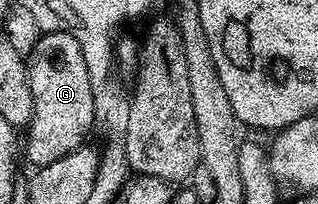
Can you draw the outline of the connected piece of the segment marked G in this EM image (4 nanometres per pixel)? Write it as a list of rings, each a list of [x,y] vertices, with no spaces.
[[[46,31],[40,37],[42,39],[34,45],[33,52],[27,55],[33,116],[27,128],[29,140],[25,143],[25,155],[33,162],[34,168],[45,167],[51,161],[59,161],[59,157],[67,157],[67,153],[86,142],[85,134],[95,127],[91,81],[81,40],[76,39],[71,31]]]

